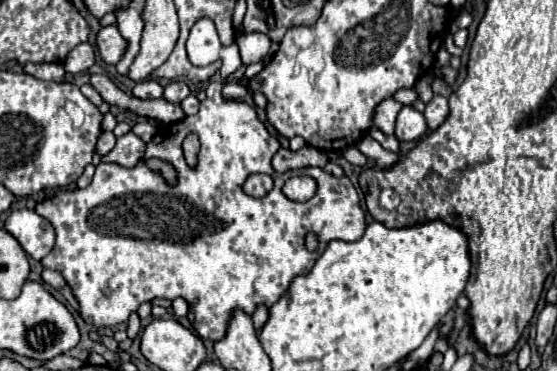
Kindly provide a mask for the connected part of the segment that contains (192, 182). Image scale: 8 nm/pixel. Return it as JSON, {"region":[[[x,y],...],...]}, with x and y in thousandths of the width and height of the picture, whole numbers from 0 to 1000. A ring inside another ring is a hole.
{"region":[[[381,218],[370,235],[373,261],[359,278],[359,299],[320,332],[305,332],[305,353],[284,353],[276,375],[262,385],[259,423],[241,450],[180,439],[154,509],[108,509],[65,553],[65,574],[86,590],[101,623],[101,660],[72,709],[83,725],[111,736],[144,817],[147,860],[165,881],[180,887],[230,865],[237,838],[280,801],[330,801],[341,822],[352,898],[363,914],[391,919],[406,898],[406,871],[424,827],[449,849],[467,817],[485,827],[513,790],[531,741],[553,736],[564,720],[592,650],[643,650],[654,633],[654,563],[628,482],[610,477],[607,488],[571,450],[496,466],[485,434],[503,402],[503,380],[481,358],[452,283],[402,267],[399,235],[402,218]],[[338,358],[355,358],[363,385],[352,456],[334,445],[327,412],[327,380]],[[269,423],[298,429],[316,450],[320,493],[312,504],[302,504],[280,461],[262,450],[262,429]],[[456,466],[478,466],[492,482],[492,509],[470,536],[445,531],[434,509],[445,472]],[[531,472],[557,472],[571,493],[567,526],[546,547],[524,542],[506,520],[510,493]],[[557,623],[571,633],[567,677],[546,666],[546,639]]]}

